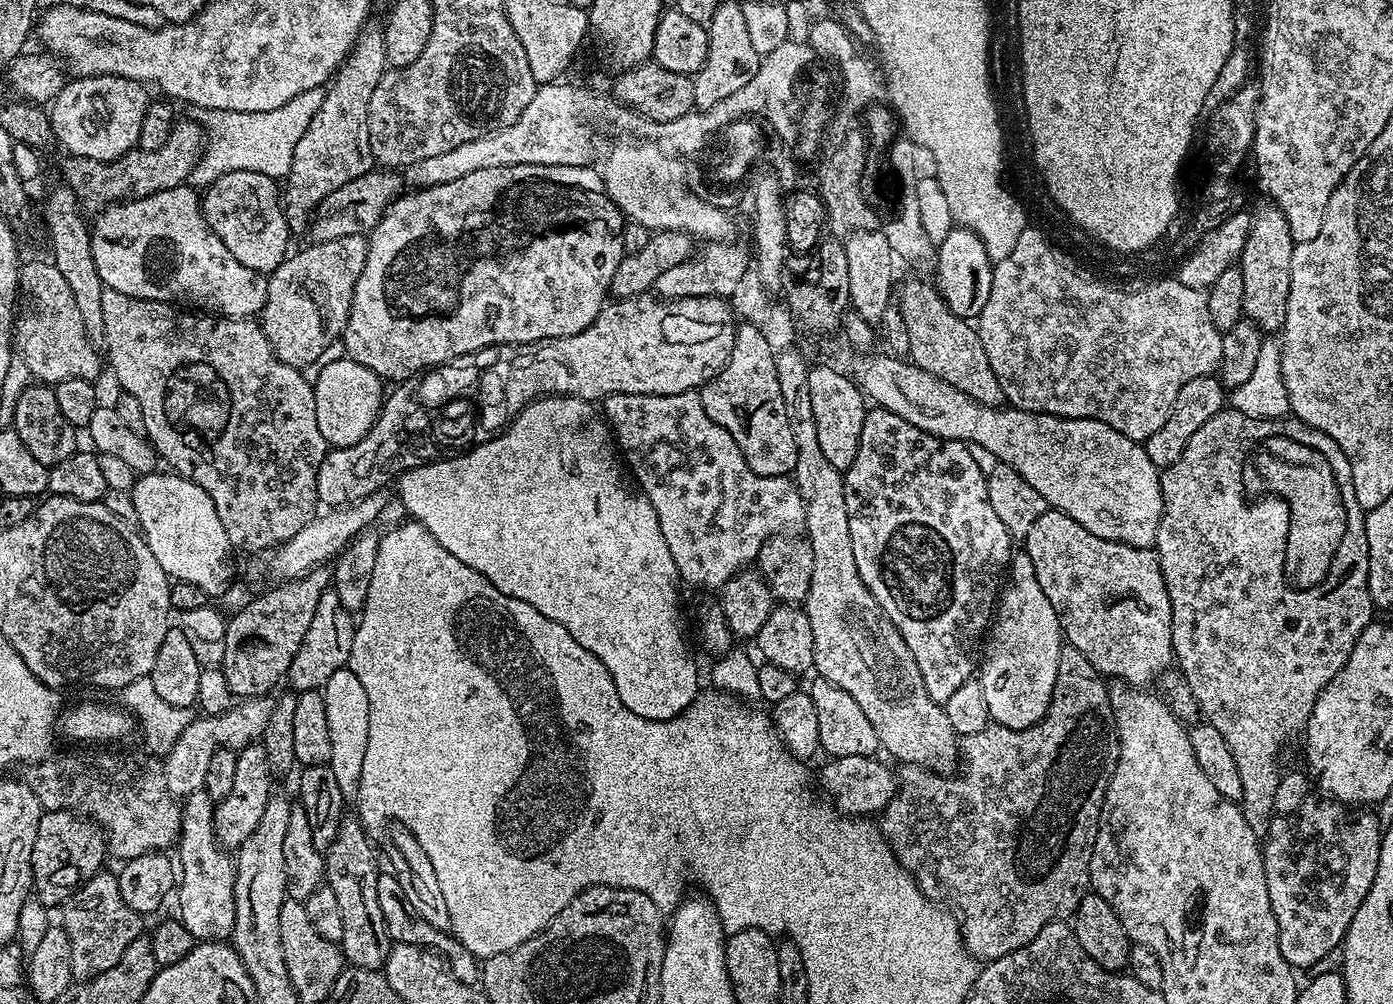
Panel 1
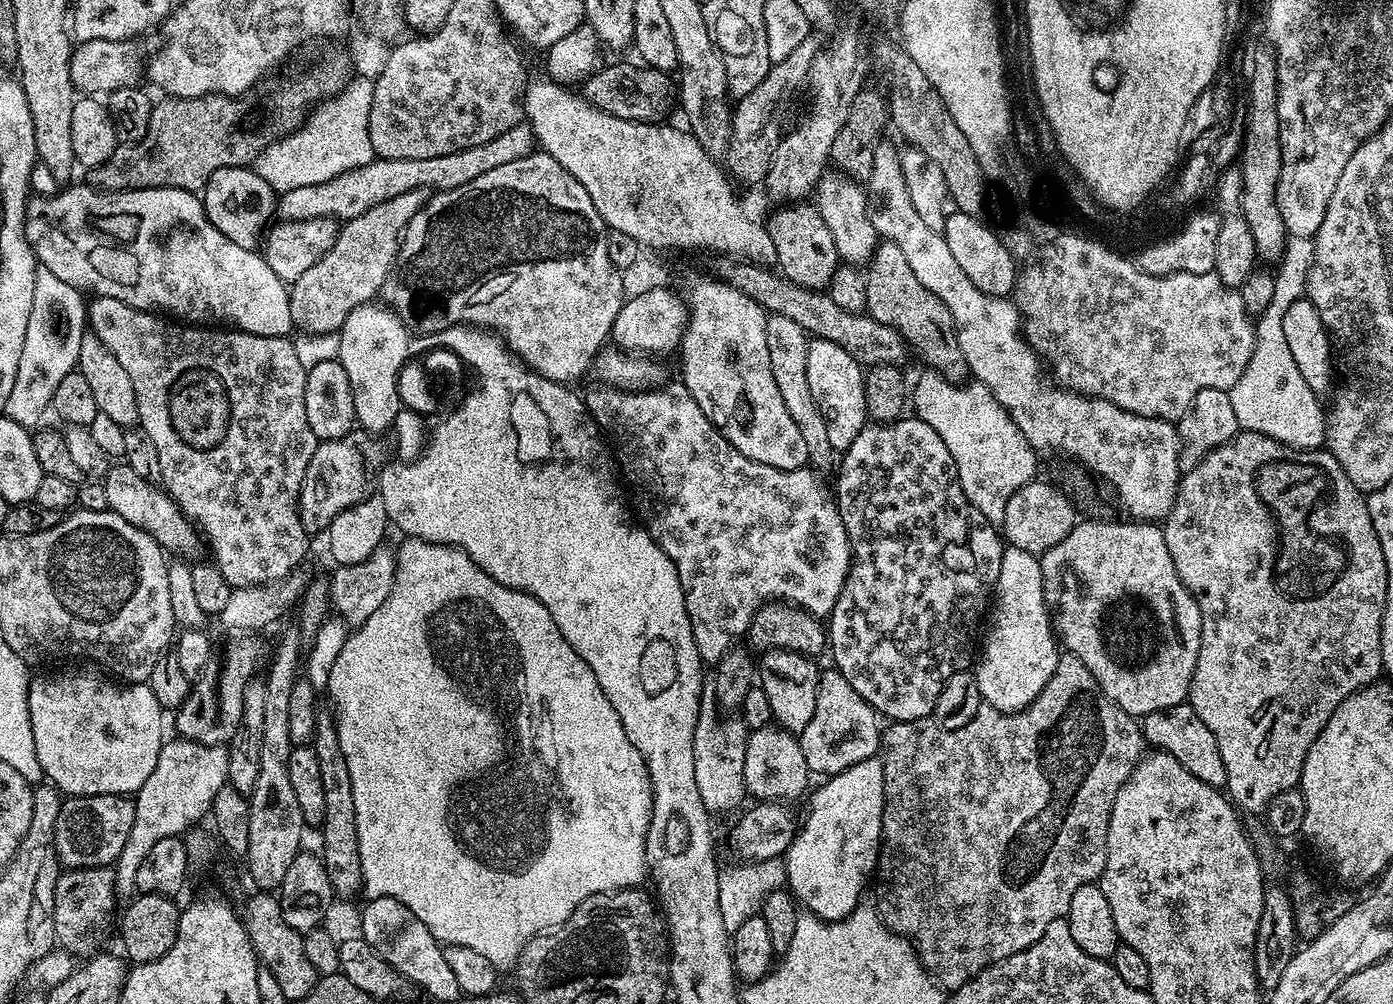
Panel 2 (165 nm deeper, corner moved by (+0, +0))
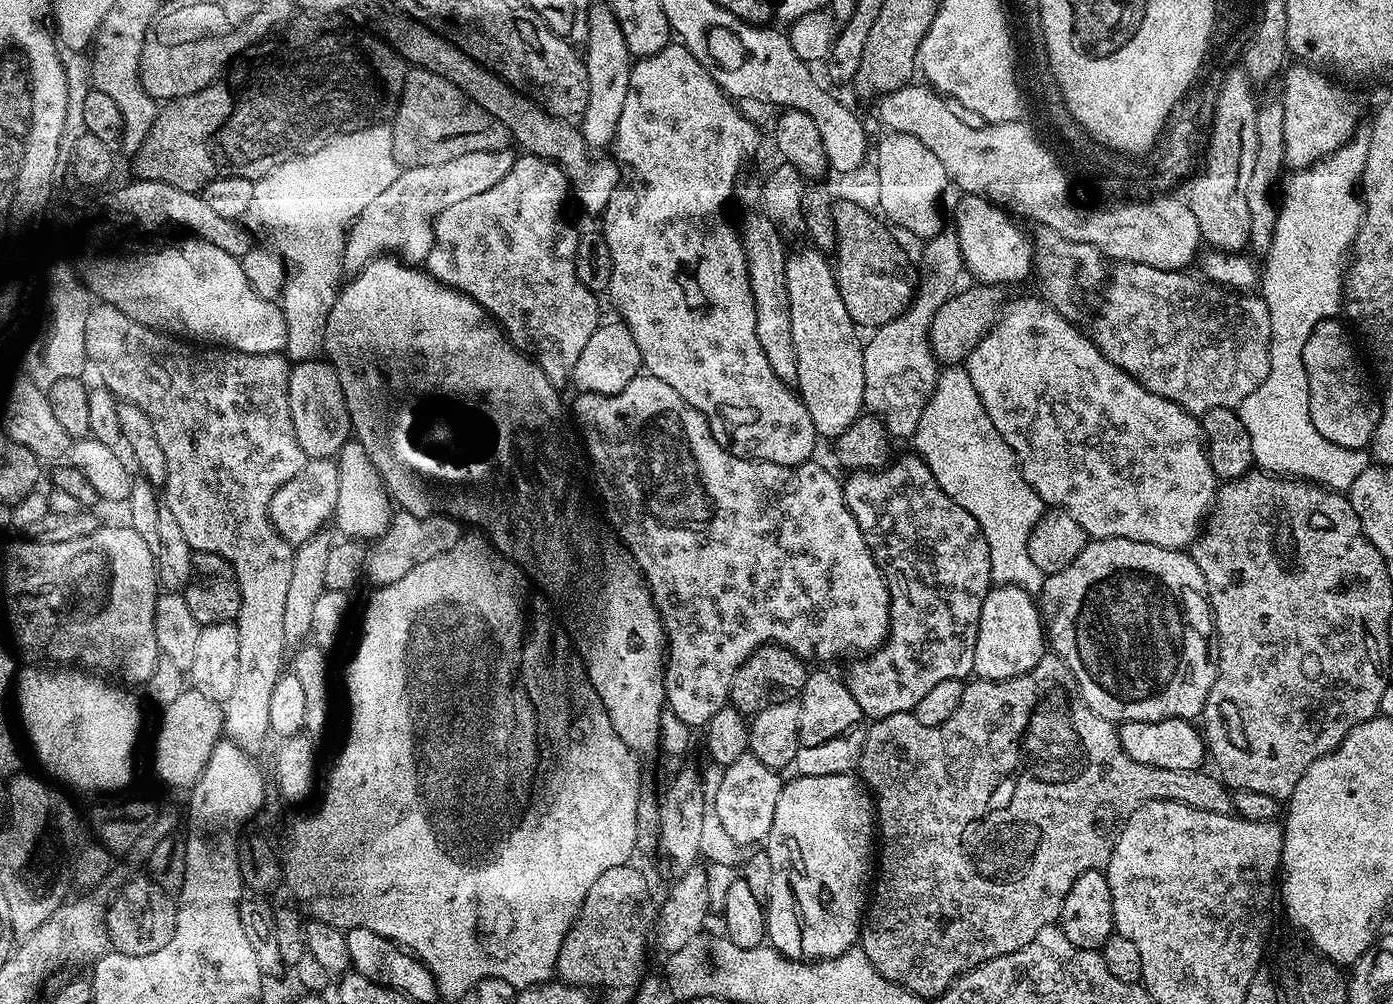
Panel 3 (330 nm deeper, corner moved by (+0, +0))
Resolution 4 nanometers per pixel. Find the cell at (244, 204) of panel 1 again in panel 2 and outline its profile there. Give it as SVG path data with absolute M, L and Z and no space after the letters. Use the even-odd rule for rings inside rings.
M251 167L223 168L208 179L202 189L204 213L215 228L222 230L230 242L255 249L261 243L274 213L277 211L277 193Z

